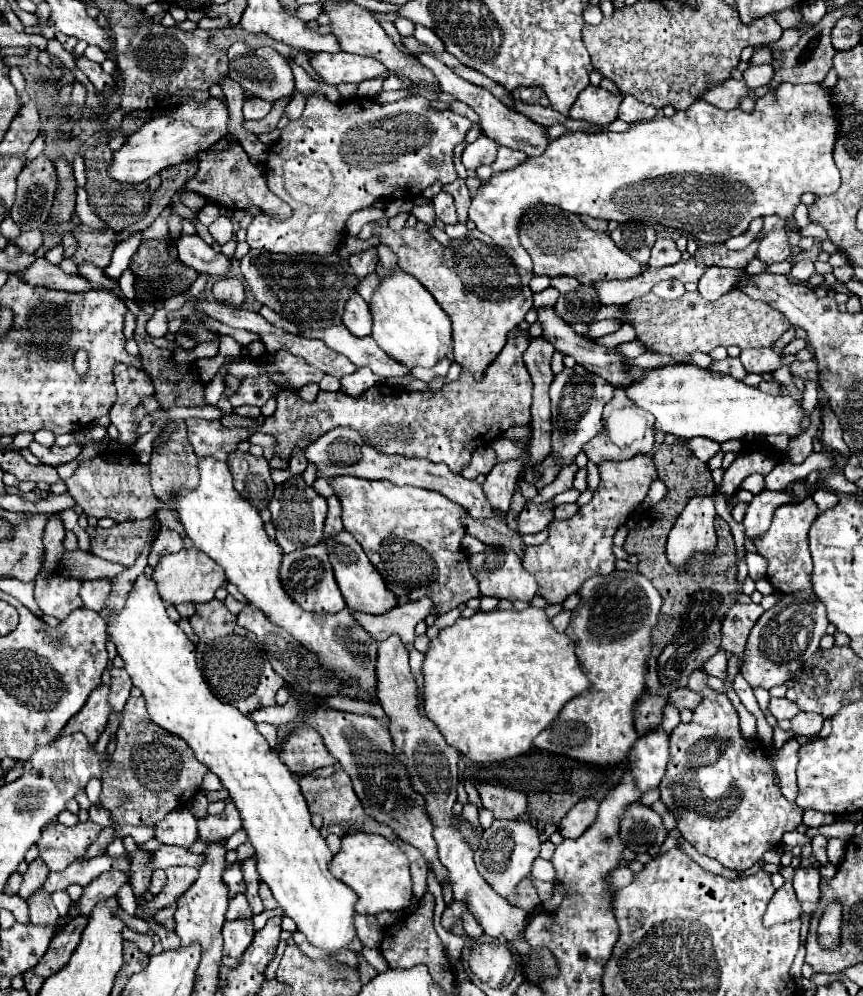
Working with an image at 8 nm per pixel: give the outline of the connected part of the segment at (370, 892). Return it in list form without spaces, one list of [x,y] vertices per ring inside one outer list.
[[[351,833],[341,839],[339,853],[333,855],[329,863],[333,877],[349,885],[357,893],[355,911],[377,915],[381,911],[403,911],[411,905],[411,873],[405,853],[381,835],[371,833]]]

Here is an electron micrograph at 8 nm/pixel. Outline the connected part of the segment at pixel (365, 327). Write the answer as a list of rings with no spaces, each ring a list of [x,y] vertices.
[[[355,291],[351,299],[345,305],[345,315],[343,315],[343,325],[355,335],[355,337],[365,337],[371,333],[371,313],[365,303],[365,299]]]

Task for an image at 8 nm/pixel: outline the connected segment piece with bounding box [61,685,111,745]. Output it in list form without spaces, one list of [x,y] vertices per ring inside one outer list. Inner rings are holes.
[[[107,685],[97,687],[89,695],[87,703],[83,705],[83,709],[75,717],[71,717],[71,721],[63,727],[61,735],[71,735],[71,733],[81,731],[93,745],[99,739],[99,735],[103,733],[103,729],[107,725],[107,717],[111,713],[111,705],[107,701],[107,695],[109,695],[109,687]]]

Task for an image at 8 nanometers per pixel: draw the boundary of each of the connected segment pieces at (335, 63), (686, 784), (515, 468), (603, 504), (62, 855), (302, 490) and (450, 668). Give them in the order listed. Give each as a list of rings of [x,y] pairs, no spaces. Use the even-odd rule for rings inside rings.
[[[313,53],[309,63],[317,77],[327,85],[361,83],[387,73],[379,61],[351,53]]]
[[[697,669],[689,677],[689,689],[703,693],[703,701],[693,713],[689,723],[679,723],[671,735],[671,759],[667,765],[667,773],[659,785],[661,801],[669,807],[669,811],[677,817],[677,829],[683,837],[701,853],[717,859],[729,869],[745,871],[761,861],[763,853],[779,847],[781,835],[787,831],[795,831],[801,825],[803,809],[793,801],[787,801],[775,783],[775,771],[769,763],[769,751],[759,739],[745,739],[739,729],[739,715],[733,709],[727,695],[719,695],[707,685],[707,673]]]
[[[523,461],[497,463],[483,483],[483,491],[487,493],[487,499],[493,503],[493,507],[499,509],[501,515],[505,515],[509,509],[511,495],[515,491],[517,479],[521,477],[523,469],[525,469]]]
[[[637,455],[627,461],[603,461],[597,465],[601,483],[589,505],[581,507],[571,519],[553,519],[547,527],[549,539],[539,547],[525,547],[523,567],[537,579],[537,595],[551,605],[561,605],[569,595],[577,593],[589,577],[607,575],[615,569],[613,535],[621,523],[625,523],[635,505],[639,505],[649,485],[657,479],[653,459],[649,455]]]
[[[58,821],[52,822],[43,830],[37,847],[47,867],[51,871],[61,871],[69,863],[83,857],[91,841],[95,841],[95,837],[99,835],[101,825],[93,821],[85,821],[73,827],[65,827],[61,823],[59,827],[55,827],[55,822]]]
[[[291,477],[275,487],[275,495],[269,501],[269,511],[273,515],[273,525],[277,529],[277,543],[285,553],[321,543],[323,521],[327,517],[327,501],[321,495],[317,495],[313,487],[305,485],[301,477]]]
[[[531,605],[527,609],[523,609],[523,611],[501,611],[501,609],[495,609],[495,611],[489,611],[489,613],[475,613],[469,619],[467,617],[459,617],[455,621],[455,625],[441,629],[439,635],[435,639],[431,639],[431,645],[425,651],[425,661],[423,661],[423,667],[421,667],[421,675],[423,675],[423,701],[425,701],[423,707],[425,707],[425,715],[439,727],[441,735],[447,739],[447,743],[451,747],[455,747],[459,753],[463,753],[465,757],[469,757],[471,761],[477,761],[477,763],[497,763],[497,761],[507,761],[507,759],[513,759],[513,757],[519,757],[519,755],[527,753],[533,747],[531,745],[533,739],[553,723],[553,719],[559,715],[563,705],[591,687],[589,679],[581,671],[579,661],[575,657],[575,643],[565,633],[559,633],[559,631],[553,629],[553,625],[547,619],[543,609],[537,609],[537,607],[531,607]]]

